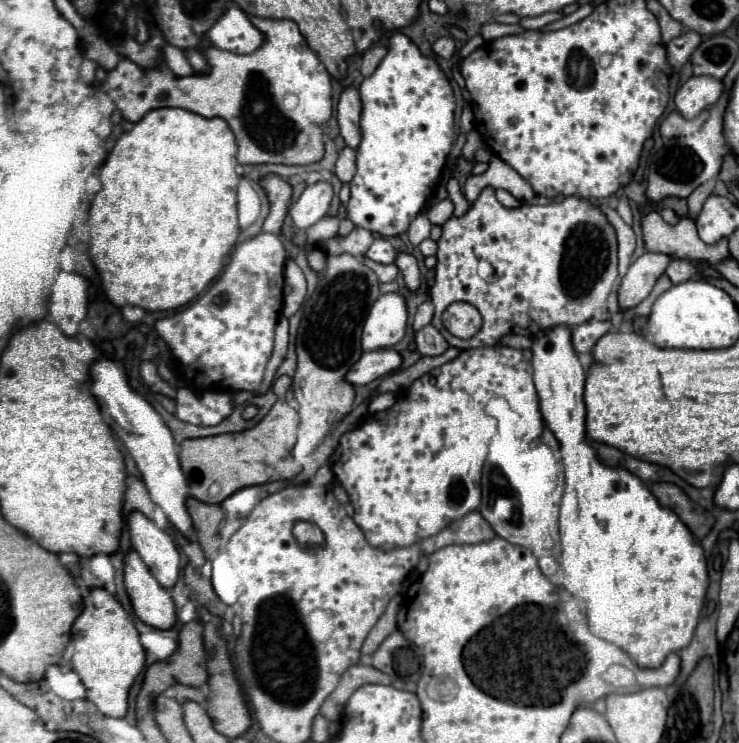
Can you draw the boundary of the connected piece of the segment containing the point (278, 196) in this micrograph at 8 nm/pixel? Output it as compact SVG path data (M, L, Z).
M268 174L262 178L262 188L268 194L270 200L270 214L262 224L262 232L270 232L270 234L278 234L284 222L284 216L290 208L290 196L292 196L292 186L282 182L278 176Z

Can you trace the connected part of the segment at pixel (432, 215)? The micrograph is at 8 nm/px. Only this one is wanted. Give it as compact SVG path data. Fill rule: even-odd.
M442 200L442 202L432 204L432 208L428 210L428 220L432 224L440 224L442 226L452 216L452 212L454 212L454 204L448 202L448 200Z

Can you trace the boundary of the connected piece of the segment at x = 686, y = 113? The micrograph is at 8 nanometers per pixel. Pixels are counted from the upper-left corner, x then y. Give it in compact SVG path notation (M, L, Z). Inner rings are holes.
M692 76L676 92L676 110L686 118L696 118L704 108L712 106L722 94L722 82L712 76Z

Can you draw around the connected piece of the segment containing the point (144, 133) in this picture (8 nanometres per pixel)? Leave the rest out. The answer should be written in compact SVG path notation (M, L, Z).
M184 108L150 110L140 122L134 124L134 128L130 132L124 132L118 138L116 146L112 148L112 152L108 154L108 158L100 170L100 180L102 180L102 188L92 200L88 224L90 224L90 256L100 274L106 296L116 306L132 304L132 306L140 306L144 310L154 312L154 310L176 310L180 306L186 306L186 302L190 302L198 294L202 294L208 288L208 284L220 274L220 270L224 266L224 258L226 258L226 254L230 254L230 250L234 248L238 234L240 234L238 214L236 214L236 188L240 182L240 176L236 174L236 138L232 134L230 126L226 124L226 120L222 120L218 116L204 118L204 116L198 116L196 112L190 112Z

